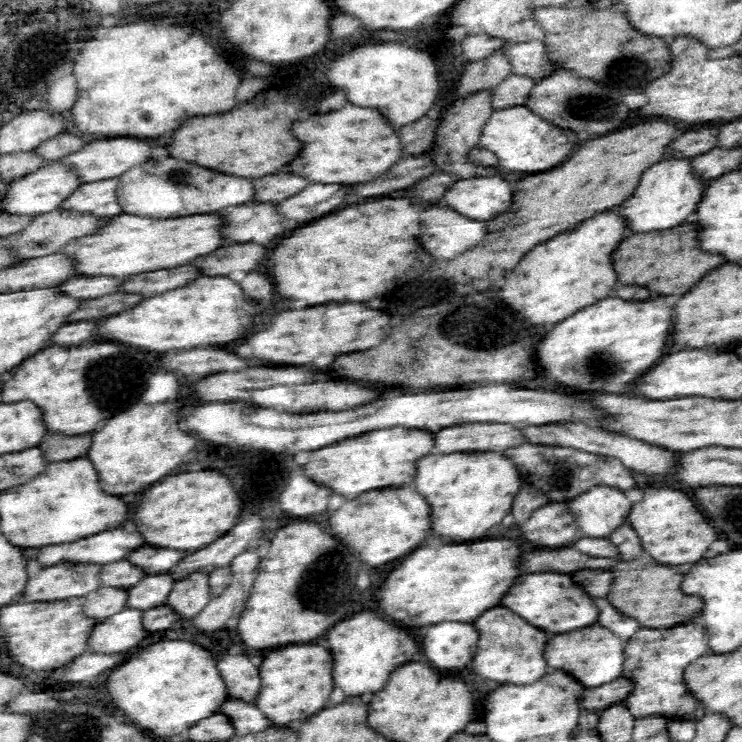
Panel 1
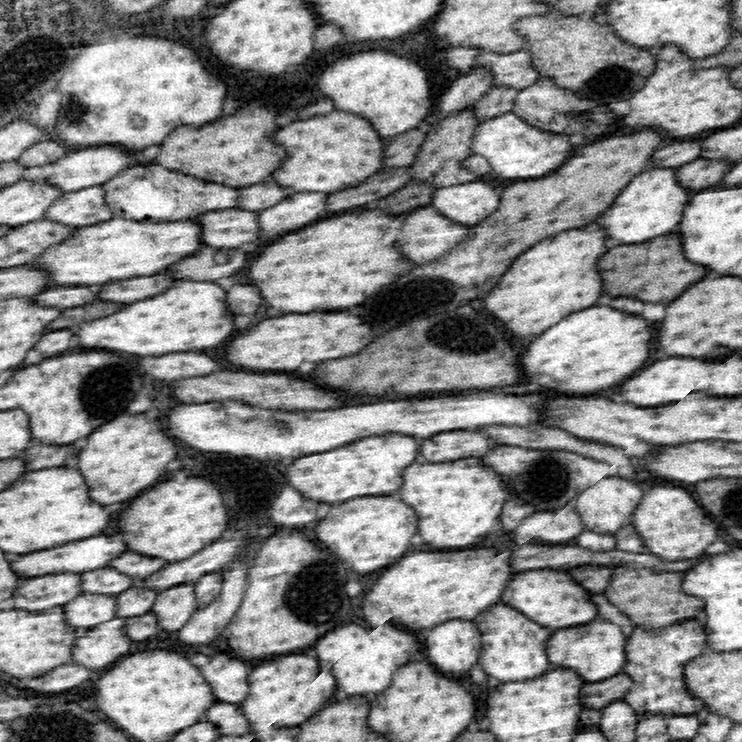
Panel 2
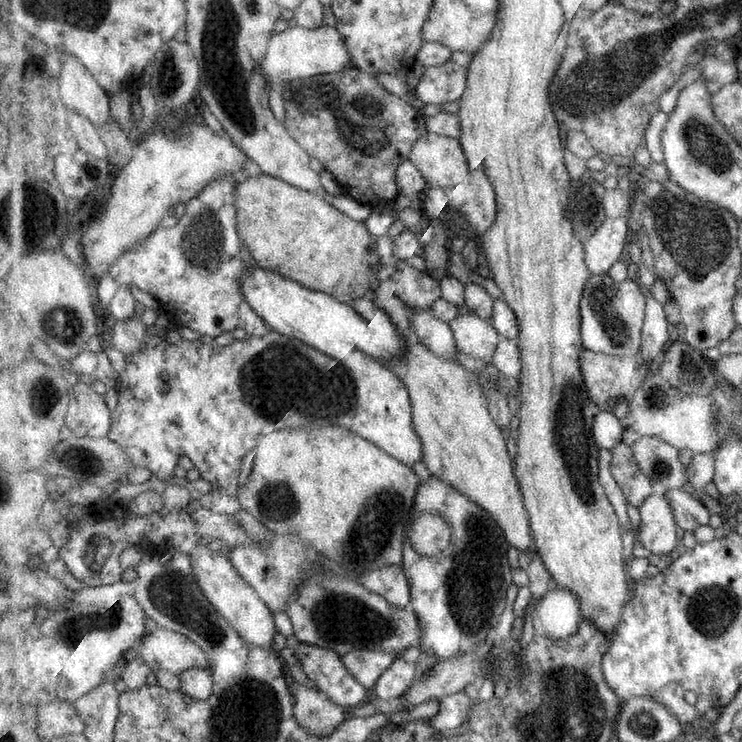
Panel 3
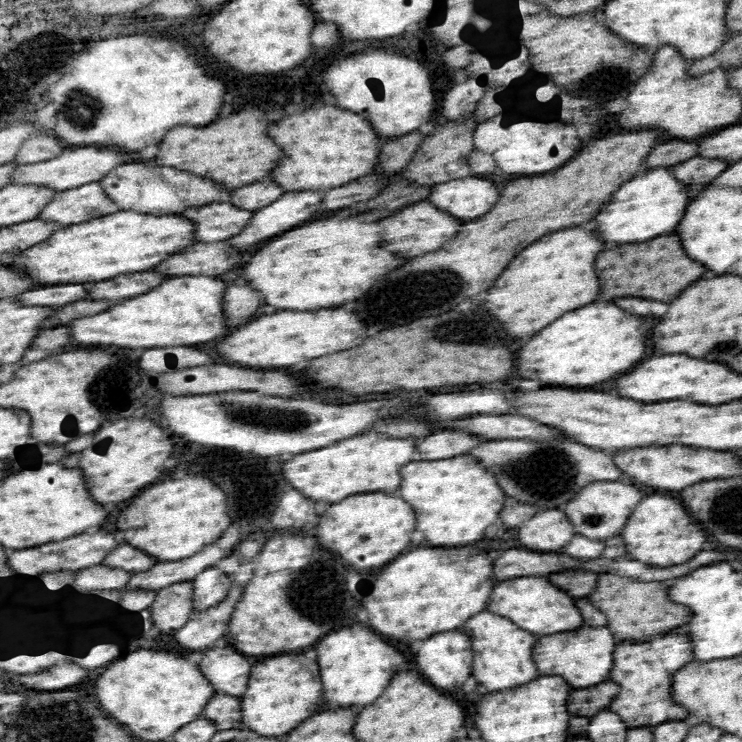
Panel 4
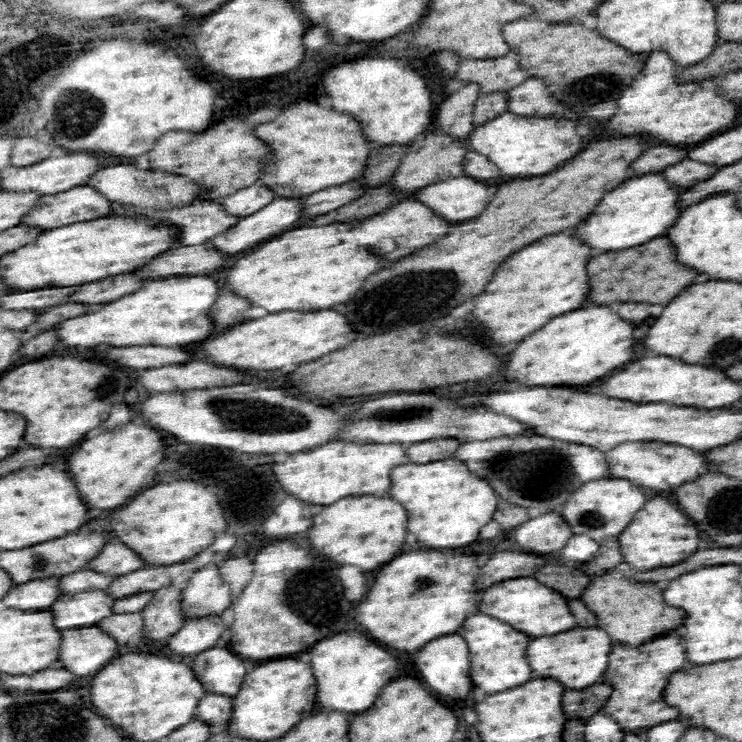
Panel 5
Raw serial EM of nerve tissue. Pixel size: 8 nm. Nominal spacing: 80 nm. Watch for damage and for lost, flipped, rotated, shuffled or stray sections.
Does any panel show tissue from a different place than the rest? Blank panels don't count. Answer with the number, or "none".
3

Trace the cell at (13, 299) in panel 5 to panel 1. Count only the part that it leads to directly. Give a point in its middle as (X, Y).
(82, 288)

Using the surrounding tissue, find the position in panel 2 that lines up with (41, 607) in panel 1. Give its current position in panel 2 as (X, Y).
(35, 612)

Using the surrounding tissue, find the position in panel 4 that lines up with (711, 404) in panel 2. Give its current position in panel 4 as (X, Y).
(705, 409)

